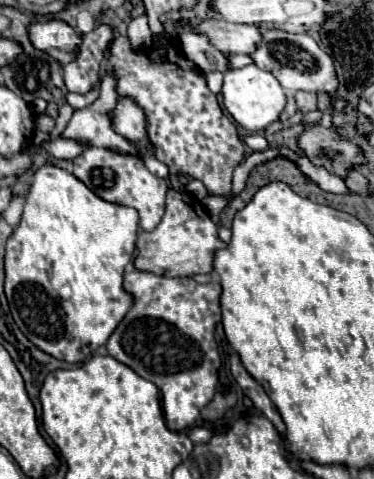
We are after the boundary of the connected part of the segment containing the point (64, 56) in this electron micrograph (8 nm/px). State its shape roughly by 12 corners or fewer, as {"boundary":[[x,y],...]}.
{"boundary":[[65,21],[33,23],[37,49],[61,65],[77,57],[81,35]]}

